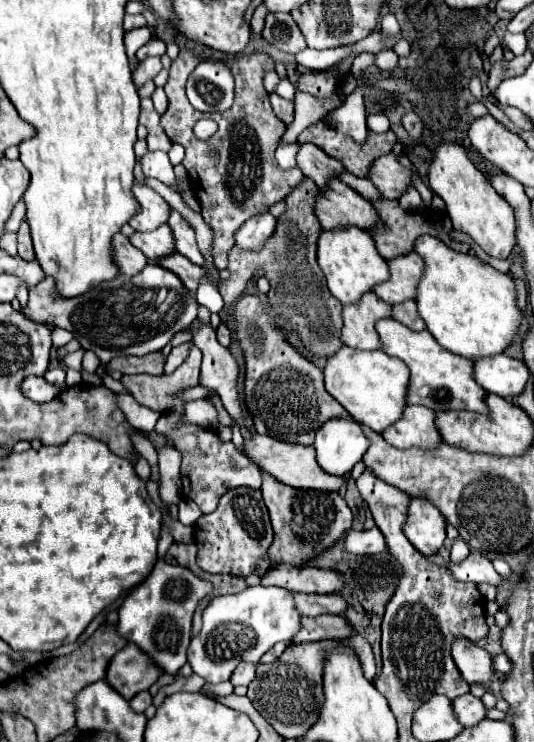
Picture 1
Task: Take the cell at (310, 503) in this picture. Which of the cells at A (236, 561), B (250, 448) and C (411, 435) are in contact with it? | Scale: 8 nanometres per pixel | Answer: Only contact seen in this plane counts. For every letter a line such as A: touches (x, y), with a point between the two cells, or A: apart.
A: touches (271, 526)
B: touches (297, 488)
C: apart

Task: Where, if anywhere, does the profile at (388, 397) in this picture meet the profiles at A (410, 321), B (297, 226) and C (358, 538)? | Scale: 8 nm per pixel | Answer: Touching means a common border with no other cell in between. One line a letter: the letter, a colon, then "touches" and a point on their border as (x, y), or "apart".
A: apart
B: touches (334, 352)
C: apart

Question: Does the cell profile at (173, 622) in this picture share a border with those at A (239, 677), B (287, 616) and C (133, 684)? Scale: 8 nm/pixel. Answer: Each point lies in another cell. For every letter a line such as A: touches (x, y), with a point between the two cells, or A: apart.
A: apart
B: touches (187, 647)
C: touches (146, 655)

